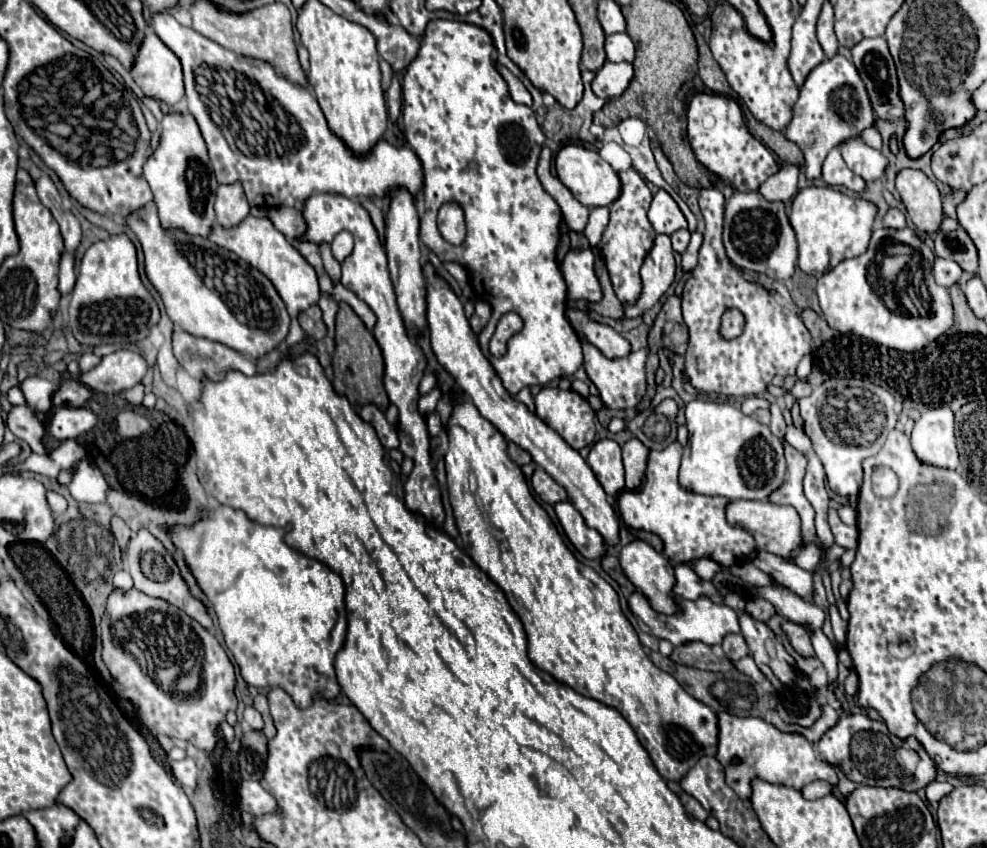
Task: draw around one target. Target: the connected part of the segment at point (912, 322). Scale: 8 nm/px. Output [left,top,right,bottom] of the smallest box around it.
[816,229,952,351]

